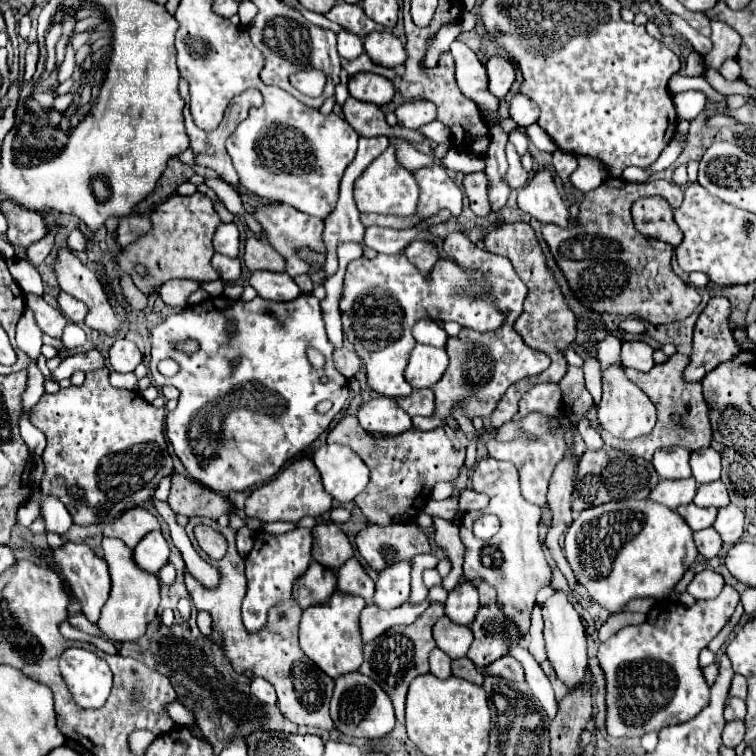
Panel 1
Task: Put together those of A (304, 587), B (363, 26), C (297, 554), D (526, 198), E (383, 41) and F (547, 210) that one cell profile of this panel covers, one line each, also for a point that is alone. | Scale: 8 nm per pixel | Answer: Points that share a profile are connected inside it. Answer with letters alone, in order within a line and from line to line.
A
B
C
D F
E

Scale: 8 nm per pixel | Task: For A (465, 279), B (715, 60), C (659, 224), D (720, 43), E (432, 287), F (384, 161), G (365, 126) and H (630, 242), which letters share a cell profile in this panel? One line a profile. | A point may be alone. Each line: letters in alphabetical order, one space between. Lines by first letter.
A E
B D
C
F
G
H

